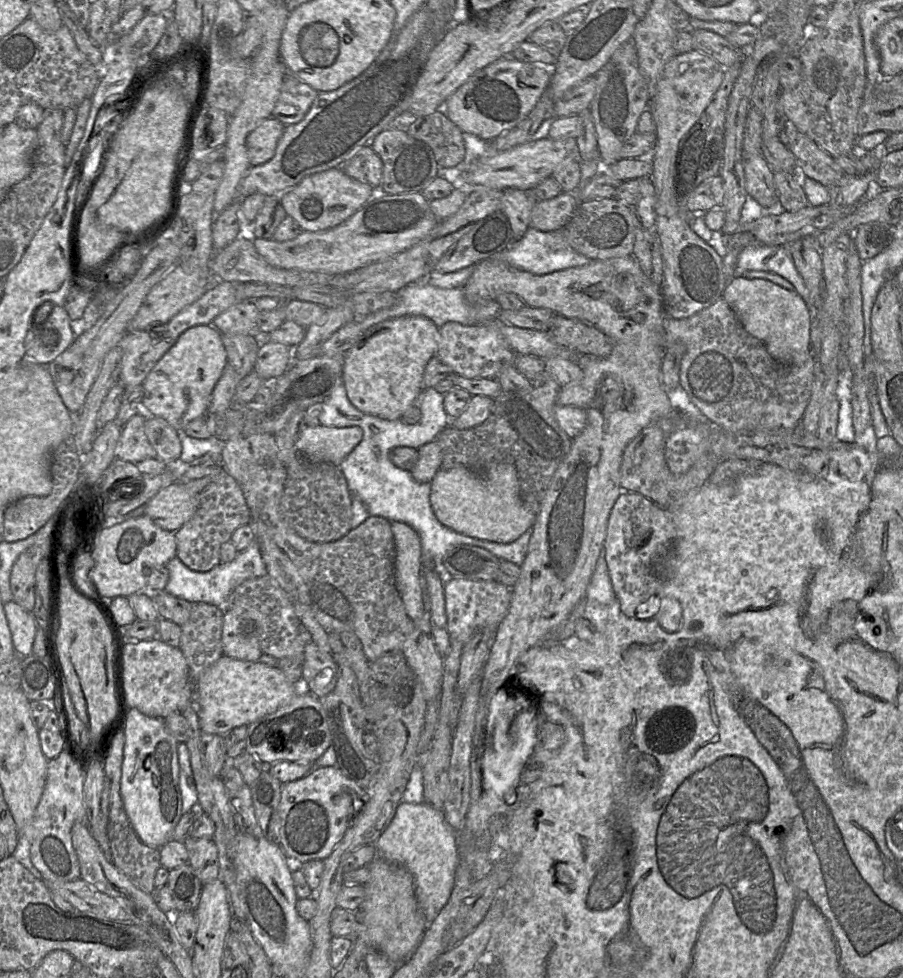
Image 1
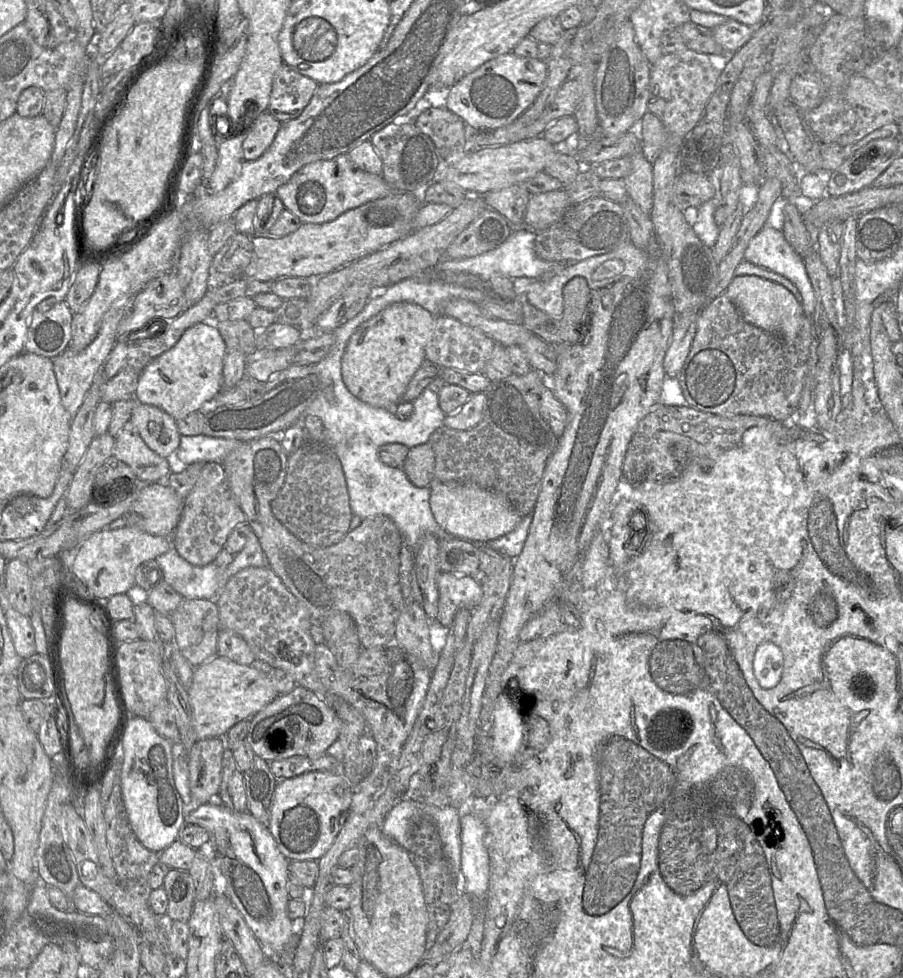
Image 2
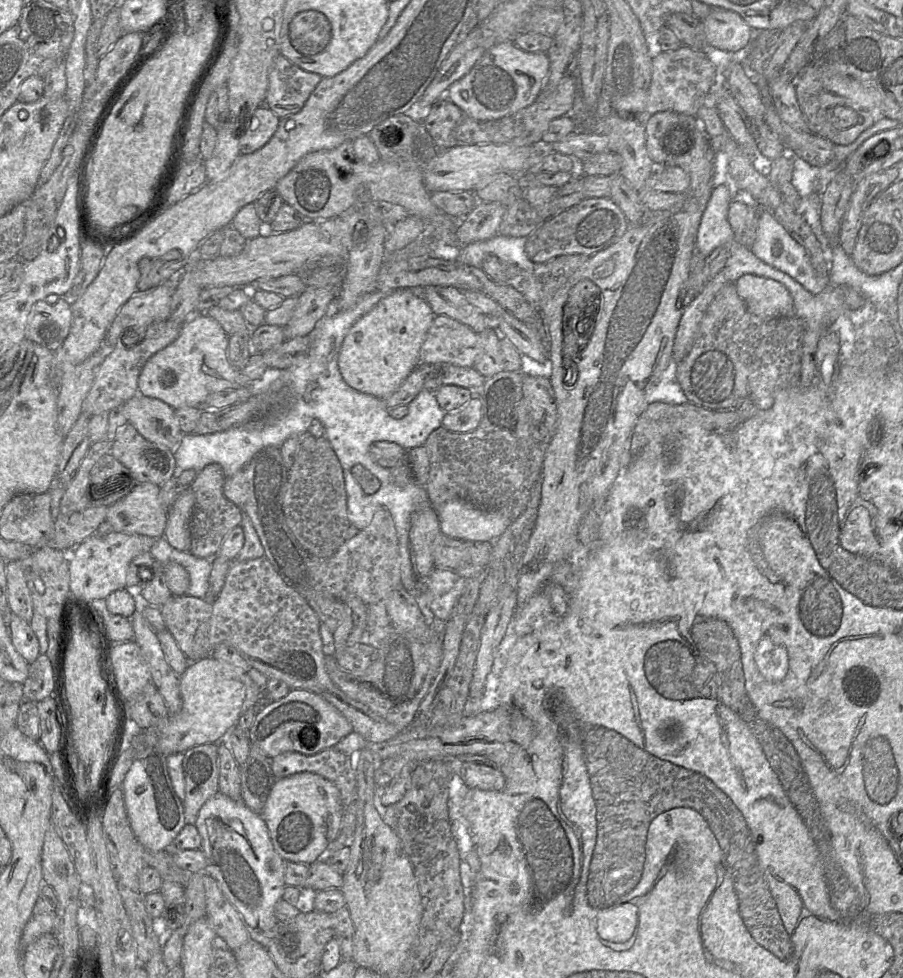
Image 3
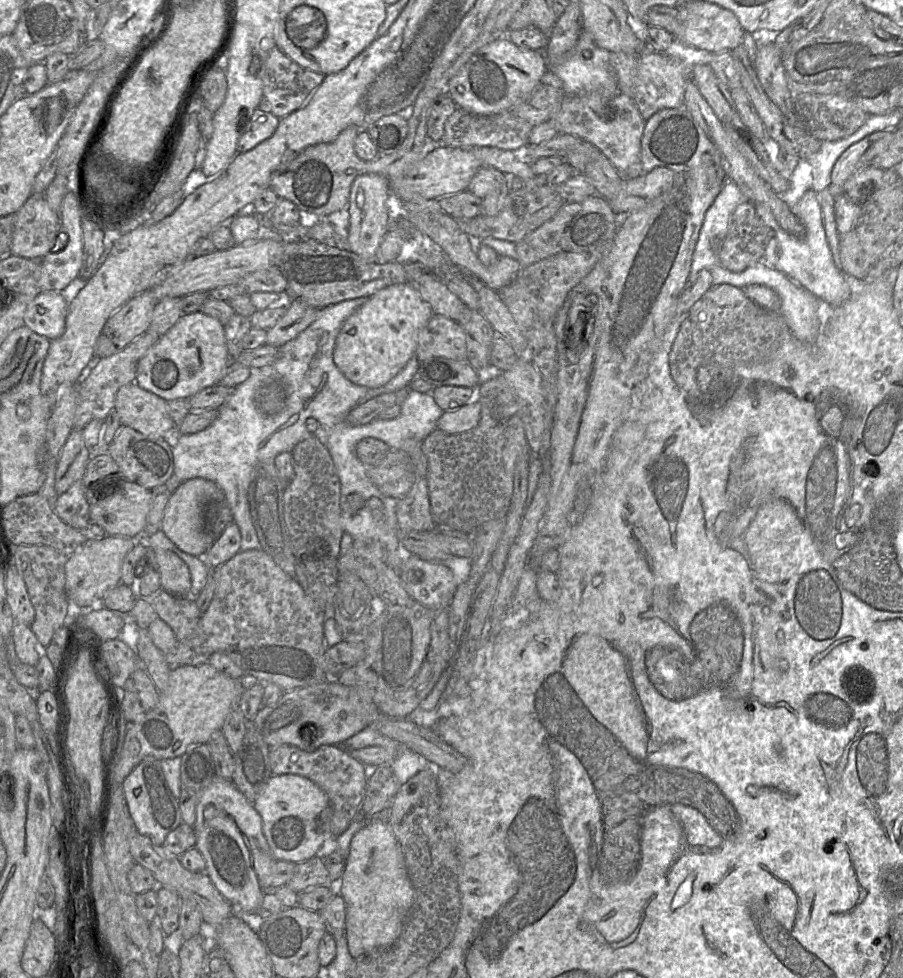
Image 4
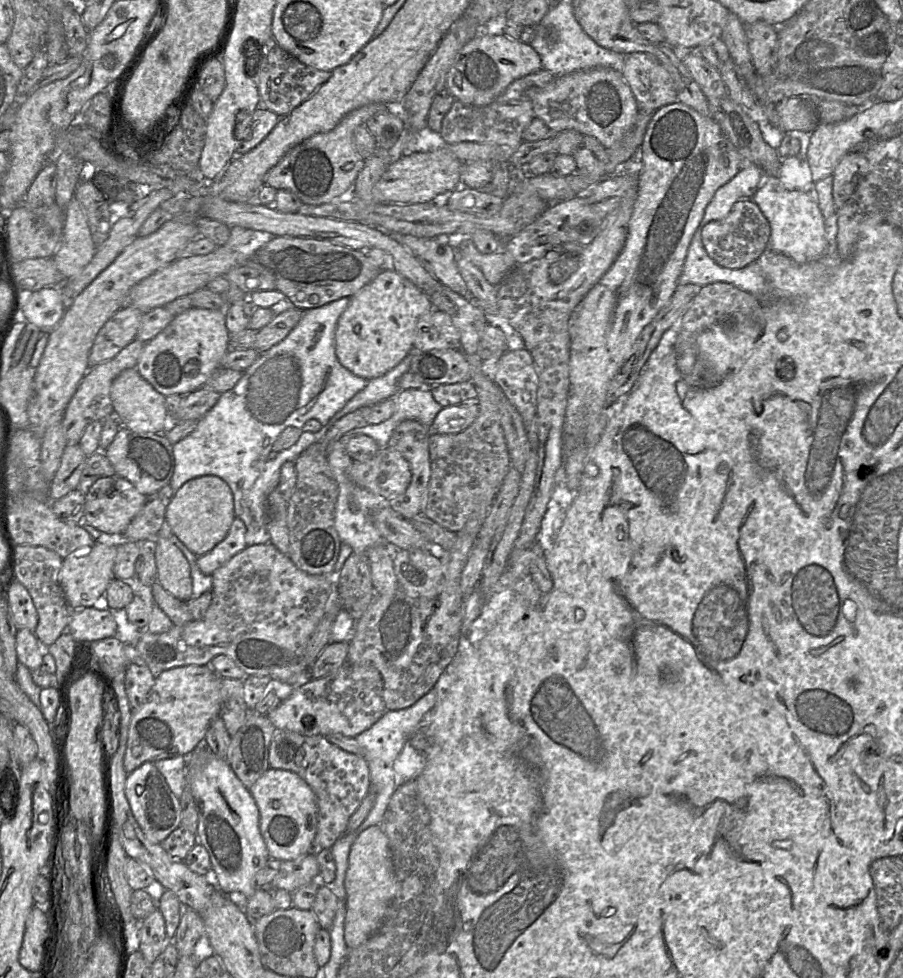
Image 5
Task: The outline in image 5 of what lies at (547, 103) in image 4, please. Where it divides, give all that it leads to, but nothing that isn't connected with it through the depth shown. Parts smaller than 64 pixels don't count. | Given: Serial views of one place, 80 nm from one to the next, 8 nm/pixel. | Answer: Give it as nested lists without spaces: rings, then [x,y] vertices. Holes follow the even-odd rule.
[[[541,68],[513,81],[504,92],[486,106],[473,106],[455,100],[442,121],[440,134],[448,144],[459,142],[491,143],[516,148],[522,143],[522,133],[536,117],[531,101],[525,92],[531,87],[543,87],[553,81],[555,76]]]

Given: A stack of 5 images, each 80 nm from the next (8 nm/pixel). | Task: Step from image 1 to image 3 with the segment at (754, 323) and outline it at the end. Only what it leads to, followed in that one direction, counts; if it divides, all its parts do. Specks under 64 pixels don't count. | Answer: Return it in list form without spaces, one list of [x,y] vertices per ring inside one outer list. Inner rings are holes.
[[[748,274],[734,284],[738,295],[754,315],[762,319],[796,317],[793,298],[781,283]]]

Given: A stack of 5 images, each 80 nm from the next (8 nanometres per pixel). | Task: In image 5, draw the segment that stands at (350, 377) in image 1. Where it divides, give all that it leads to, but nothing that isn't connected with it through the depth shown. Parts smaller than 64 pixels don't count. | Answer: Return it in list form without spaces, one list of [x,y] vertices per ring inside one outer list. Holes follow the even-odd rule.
[[[394,269],[382,270],[370,283],[350,297],[350,303],[338,319],[335,330],[335,353],[342,366],[354,375],[370,380],[398,365],[414,349],[418,320],[433,310],[429,297]]]

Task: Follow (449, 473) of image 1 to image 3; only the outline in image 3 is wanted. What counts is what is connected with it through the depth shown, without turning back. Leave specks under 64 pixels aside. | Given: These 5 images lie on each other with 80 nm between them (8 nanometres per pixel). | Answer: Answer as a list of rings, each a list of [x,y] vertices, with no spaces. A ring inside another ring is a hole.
[[[458,499],[447,501],[436,512],[441,533],[464,541],[493,543],[512,523],[510,518],[501,513],[486,511]]]

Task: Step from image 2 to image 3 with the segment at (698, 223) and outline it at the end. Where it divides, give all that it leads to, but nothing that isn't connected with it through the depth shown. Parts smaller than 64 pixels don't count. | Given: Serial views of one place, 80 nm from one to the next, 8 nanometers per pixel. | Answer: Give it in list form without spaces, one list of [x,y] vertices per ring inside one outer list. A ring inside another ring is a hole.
[[[726,184],[713,189],[701,217],[695,241],[695,250],[702,256],[707,258],[717,247],[733,241],[733,231],[728,222],[728,209],[734,198],[735,194],[731,194]]]

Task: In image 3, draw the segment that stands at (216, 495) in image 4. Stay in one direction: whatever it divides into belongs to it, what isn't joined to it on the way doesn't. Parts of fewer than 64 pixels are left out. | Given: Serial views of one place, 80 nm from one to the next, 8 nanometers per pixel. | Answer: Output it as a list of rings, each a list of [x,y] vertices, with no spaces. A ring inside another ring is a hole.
[[[186,488],[170,506],[167,512],[167,522],[164,538],[176,550],[189,552],[191,538],[189,522],[195,501],[193,491]]]

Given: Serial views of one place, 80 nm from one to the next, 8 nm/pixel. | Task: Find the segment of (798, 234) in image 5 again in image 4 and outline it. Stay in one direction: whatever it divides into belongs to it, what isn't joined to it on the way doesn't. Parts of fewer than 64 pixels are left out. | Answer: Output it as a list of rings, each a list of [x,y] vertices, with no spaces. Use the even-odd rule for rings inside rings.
[[[809,190],[790,206],[791,211],[801,220],[806,228],[803,237],[796,237],[786,232],[777,222],[770,209],[764,204],[754,204],[756,213],[763,223],[774,231],[766,245],[763,261],[792,279],[795,283],[811,292],[820,300],[832,306],[840,306],[850,297],[850,286],[845,275],[834,264],[832,253],[826,238],[818,192]]]

